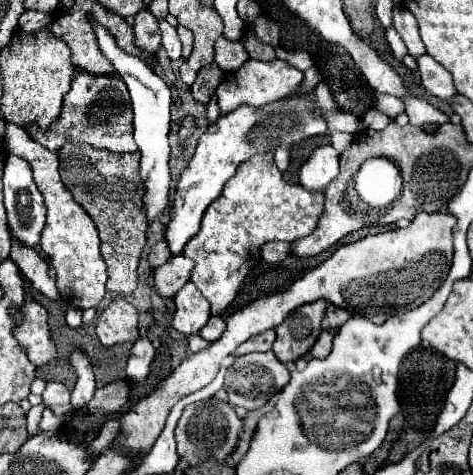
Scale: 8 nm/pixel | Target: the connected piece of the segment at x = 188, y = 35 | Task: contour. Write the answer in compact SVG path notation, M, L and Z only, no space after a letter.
M177 25L177 33L179 33L179 39L183 43L183 59L189 59L191 49L193 49L193 33L191 33L191 29L185 29L181 25Z

